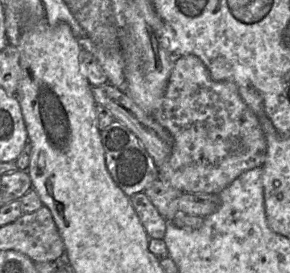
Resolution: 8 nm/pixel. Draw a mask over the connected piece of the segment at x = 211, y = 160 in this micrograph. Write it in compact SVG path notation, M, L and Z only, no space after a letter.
M194 55L175 59L163 102L154 119L172 136L168 160L159 168L159 178L182 193L219 194L245 171L261 167L266 158L267 144L260 122L242 100L232 82L215 81L203 62Z

